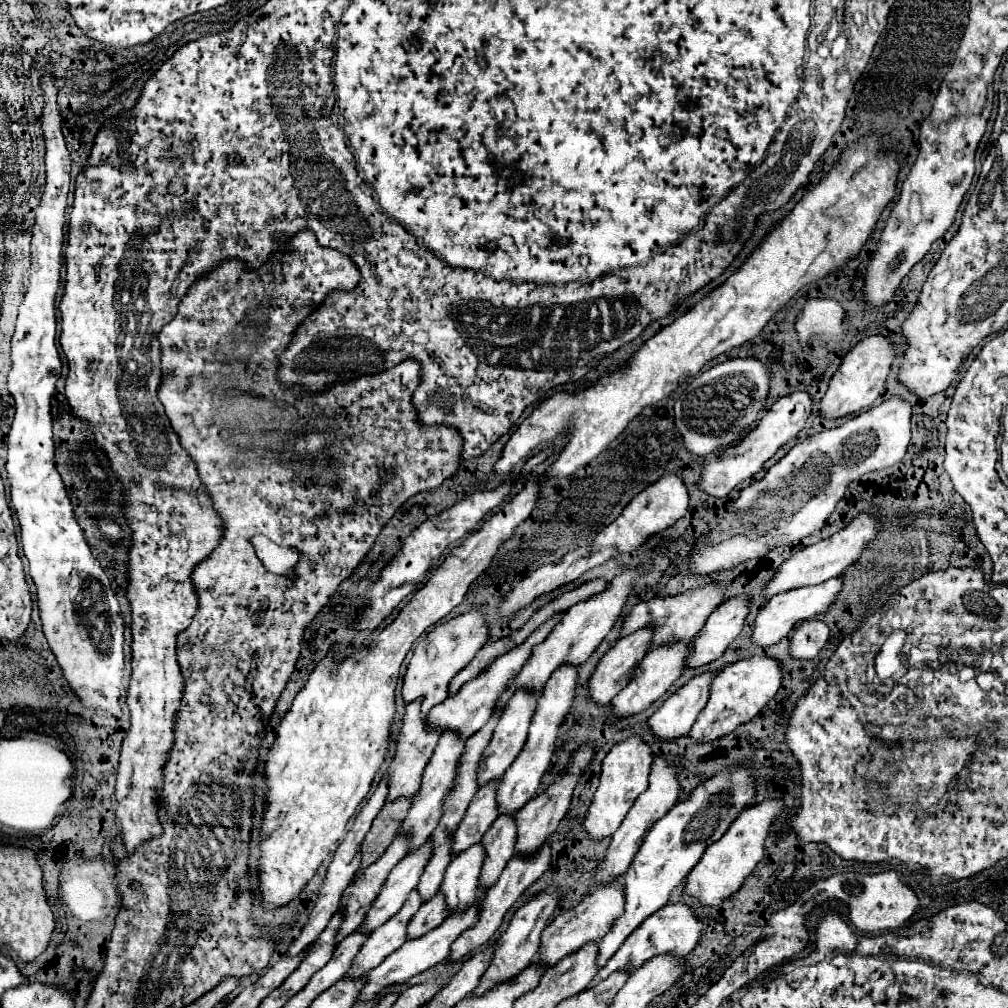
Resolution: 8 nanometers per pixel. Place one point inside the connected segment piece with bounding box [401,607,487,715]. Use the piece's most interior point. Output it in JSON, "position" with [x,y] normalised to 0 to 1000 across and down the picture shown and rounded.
{"position":[438,647]}

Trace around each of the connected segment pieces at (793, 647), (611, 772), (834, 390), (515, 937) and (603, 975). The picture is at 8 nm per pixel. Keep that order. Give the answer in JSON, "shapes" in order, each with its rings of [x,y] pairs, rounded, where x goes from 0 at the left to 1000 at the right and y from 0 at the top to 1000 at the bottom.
{"shapes":[[[[797,616],[785,632],[783,650],[787,654],[807,654],[816,644],[820,634],[822,622],[816,616]]],[[[624,731],[622,735],[612,737],[602,747],[602,751],[598,753],[598,761],[596,761],[596,777],[588,789],[588,795],[582,803],[580,813],[578,813],[578,824],[588,834],[598,834],[602,830],[608,830],[608,826],[614,822],[616,814],[628,801],[630,793],[642,783],[646,757],[648,757],[646,743],[634,731]]],[[[882,334],[856,336],[848,346],[844,346],[836,354],[836,360],[832,362],[826,376],[822,378],[822,386],[813,398],[813,412],[816,416],[832,416],[844,410],[852,410],[858,404],[866,402],[876,390],[876,382],[884,368],[886,356],[888,356],[888,348],[886,348],[886,340],[882,338]]],[[[541,884],[541,886],[535,886],[533,890],[529,890],[525,896],[521,896],[519,900],[515,900],[511,904],[507,918],[503,920],[501,926],[497,926],[497,930],[491,936],[491,945],[487,949],[487,955],[485,955],[483,963],[477,969],[477,975],[471,979],[471,983],[467,987],[481,987],[481,983],[491,979],[491,975],[511,971],[511,967],[515,967],[515,963],[519,963],[519,959],[523,959],[531,953],[537,924],[543,920],[543,914],[547,910],[547,906],[551,904],[553,896],[555,896],[555,888],[551,884]]],[[[678,896],[662,898],[654,904],[650,904],[650,908],[646,908],[646,912],[642,912],[642,916],[638,916],[638,920],[634,920],[634,924],[628,924],[626,930],[620,932],[618,939],[602,953],[602,957],[590,967],[590,971],[582,977],[582,981],[590,979],[594,973],[602,971],[610,963],[630,963],[642,951],[646,951],[650,947],[662,947],[662,945],[664,947],[682,947],[691,938],[695,924],[697,924],[697,916]]]]}

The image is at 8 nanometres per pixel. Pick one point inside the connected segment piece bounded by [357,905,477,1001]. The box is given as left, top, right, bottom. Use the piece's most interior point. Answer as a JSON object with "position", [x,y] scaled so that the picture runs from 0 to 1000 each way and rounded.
{"position":[414,947]}

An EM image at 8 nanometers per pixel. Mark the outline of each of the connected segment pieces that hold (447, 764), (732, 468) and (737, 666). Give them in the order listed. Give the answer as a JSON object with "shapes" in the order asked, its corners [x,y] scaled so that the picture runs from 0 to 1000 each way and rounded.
{"shapes":[[[[445,725],[438,729],[438,733],[436,733],[436,737],[434,737],[434,741],[432,741],[422,765],[420,765],[418,781],[410,791],[410,797],[406,801],[406,809],[400,813],[400,818],[394,824],[394,828],[406,828],[406,832],[408,832],[406,844],[416,842],[416,838],[420,838],[424,834],[424,830],[430,826],[430,822],[434,820],[436,811],[438,811],[438,801],[439,801],[438,797],[439,797],[439,791],[447,785],[453,755],[455,755],[455,749],[459,747],[459,741],[461,741],[461,733],[457,733],[455,729],[445,727]]],[[[785,390],[781,394],[771,396],[763,404],[763,408],[753,416],[749,426],[741,428],[731,441],[721,443],[715,451],[707,453],[703,459],[697,461],[695,473],[689,481],[701,491],[711,495],[723,491],[729,483],[739,481],[757,463],[757,459],[769,451],[773,443],[777,443],[783,436],[787,436],[797,426],[803,412],[805,412],[805,394],[801,390]]],[[[745,652],[721,660],[705,678],[705,691],[699,703],[693,707],[684,731],[693,737],[705,737],[727,727],[733,719],[745,715],[767,693],[775,680],[775,662],[763,652]]]]}

